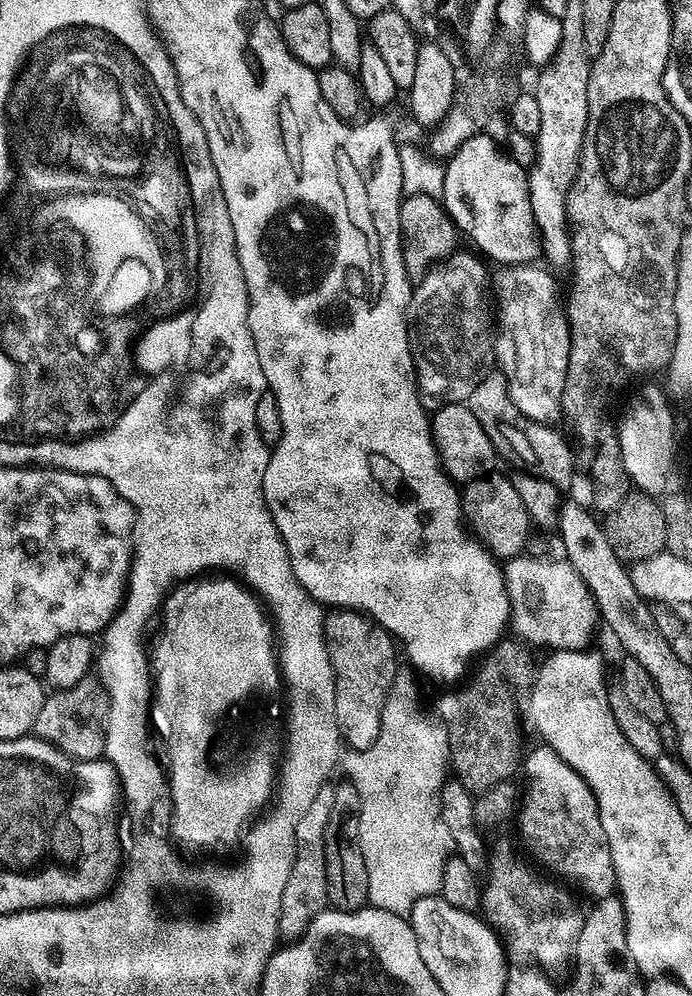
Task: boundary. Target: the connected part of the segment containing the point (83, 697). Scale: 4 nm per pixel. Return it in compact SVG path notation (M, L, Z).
M89 678L73 688L61 688L45 695L32 732L75 760L98 760L104 756L107 718L108 694L105 685L99 679Z

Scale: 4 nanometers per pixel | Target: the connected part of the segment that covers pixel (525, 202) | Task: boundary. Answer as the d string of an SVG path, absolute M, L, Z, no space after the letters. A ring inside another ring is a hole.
M485 134L471 136L457 152L453 152L444 164L444 194L442 203L448 211L448 217L461 233L464 232L481 248L489 261L497 260L497 265L531 264L542 256L540 233L536 229L536 218L530 204L528 177L526 169L511 159L508 152L499 144L496 145Z

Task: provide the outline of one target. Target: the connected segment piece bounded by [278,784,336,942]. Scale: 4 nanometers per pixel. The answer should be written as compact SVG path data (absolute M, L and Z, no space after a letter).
M326 784L318 790L306 815L295 828L295 858L291 867L289 881L282 892L282 910L278 918L279 937L286 942L301 938L310 922L327 909L328 887L326 886L326 825L330 820L331 807L334 806L335 787Z

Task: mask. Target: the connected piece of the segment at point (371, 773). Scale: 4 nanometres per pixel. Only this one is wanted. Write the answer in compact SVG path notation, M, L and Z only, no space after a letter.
M397 671L396 681L392 683L384 703L382 726L374 746L361 752L348 750L344 756L347 783L358 790L360 799L360 845L366 858L368 904L393 912L396 916L411 913L419 899L439 893L442 870L448 861L452 844L451 836L440 818L440 792L450 776L448 735L439 719L432 717L431 720L424 713L420 688L416 685L417 677L408 672Z

